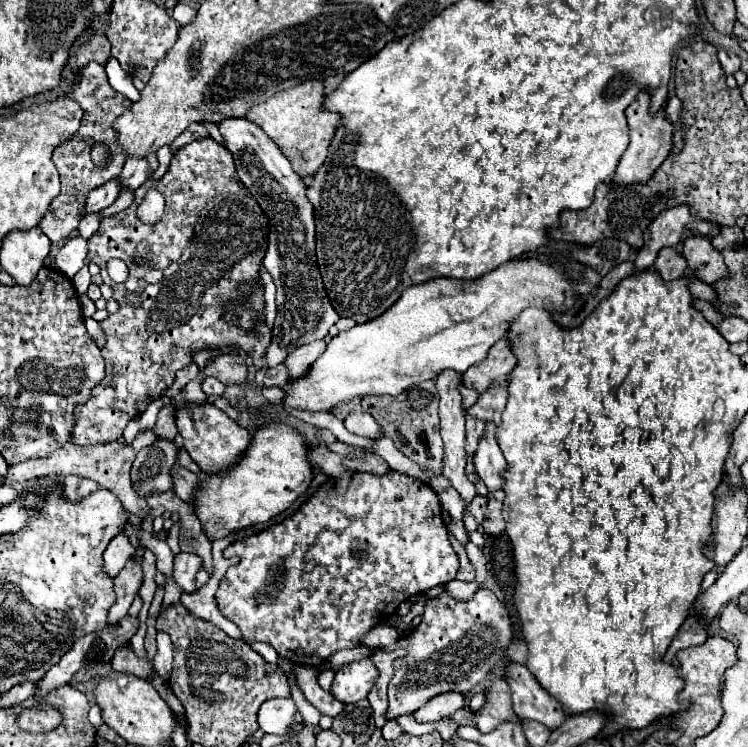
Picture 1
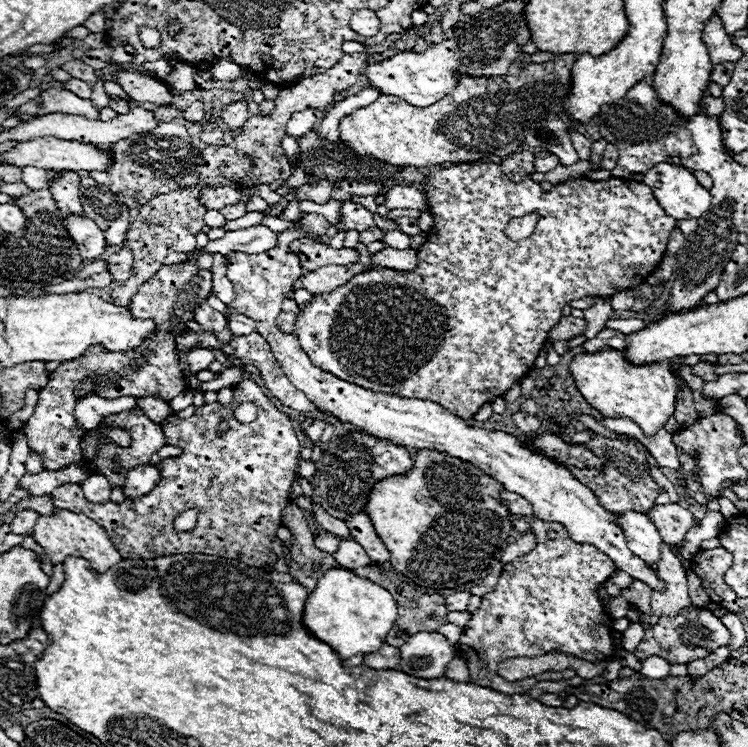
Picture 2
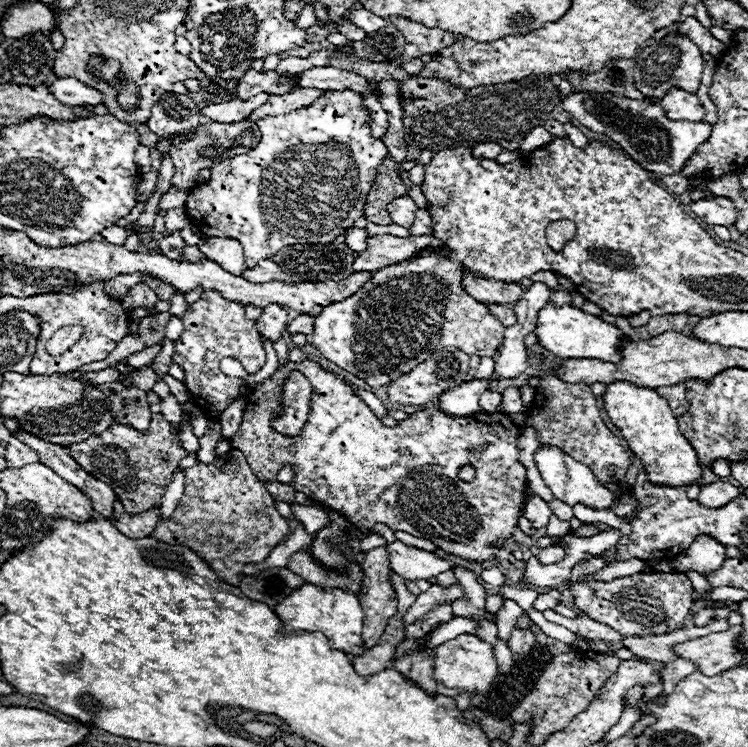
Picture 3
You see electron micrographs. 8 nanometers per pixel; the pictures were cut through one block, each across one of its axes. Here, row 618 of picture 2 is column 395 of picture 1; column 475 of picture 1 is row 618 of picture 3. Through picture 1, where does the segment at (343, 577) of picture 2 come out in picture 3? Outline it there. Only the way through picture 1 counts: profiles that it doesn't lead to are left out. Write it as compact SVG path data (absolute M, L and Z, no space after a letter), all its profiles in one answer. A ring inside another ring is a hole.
M304 584L298 590L294 590L284 602L280 602L274 612L284 622L284 628L288 632L292 630L308 630L316 632L320 630L328 640L332 648L346 650L346 654L360 656L364 654L364 642L362 642L362 626L364 626L364 608L360 606L360 600L352 592L344 592L340 588L324 590L316 584Z

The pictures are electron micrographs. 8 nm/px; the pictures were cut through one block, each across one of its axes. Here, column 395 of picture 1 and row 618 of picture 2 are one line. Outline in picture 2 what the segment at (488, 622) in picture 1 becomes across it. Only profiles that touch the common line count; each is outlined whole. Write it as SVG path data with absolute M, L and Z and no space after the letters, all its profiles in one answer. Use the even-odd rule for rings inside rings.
M688 608L676 618L660 618L656 626L644 630L644 638L638 644L634 656L642 662L648 656L660 656L670 664L686 664L698 658L706 658L720 646L730 644L730 632L728 628L716 618L712 612L704 608Z

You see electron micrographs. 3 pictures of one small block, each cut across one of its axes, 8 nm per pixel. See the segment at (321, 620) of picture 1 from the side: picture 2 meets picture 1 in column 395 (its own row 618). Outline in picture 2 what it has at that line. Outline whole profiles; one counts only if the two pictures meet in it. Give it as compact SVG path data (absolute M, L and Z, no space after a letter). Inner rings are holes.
M538 518L530 524L530 530L538 536L538 546L504 566L494 592L482 596L480 608L472 612L470 622L464 626L464 636L460 636L460 656L466 658L470 682L504 694L528 692L542 680L574 678L576 672L548 670L518 682L508 682L496 674L496 666L502 660L516 656L534 658L560 650L580 660L598 662L612 658L616 650L612 638L614 618L598 596L600 586L614 574L616 566L594 546L576 544L562 524ZM548 532L556 532L558 536L548 540Z

